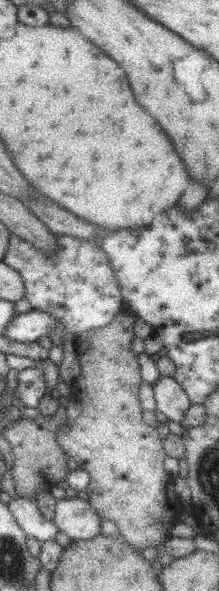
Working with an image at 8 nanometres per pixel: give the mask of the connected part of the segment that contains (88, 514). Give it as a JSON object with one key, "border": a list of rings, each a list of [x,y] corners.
{"border":[[[65,496],[55,500],[51,521],[70,539],[86,540],[98,534],[101,519],[87,501]]]}

